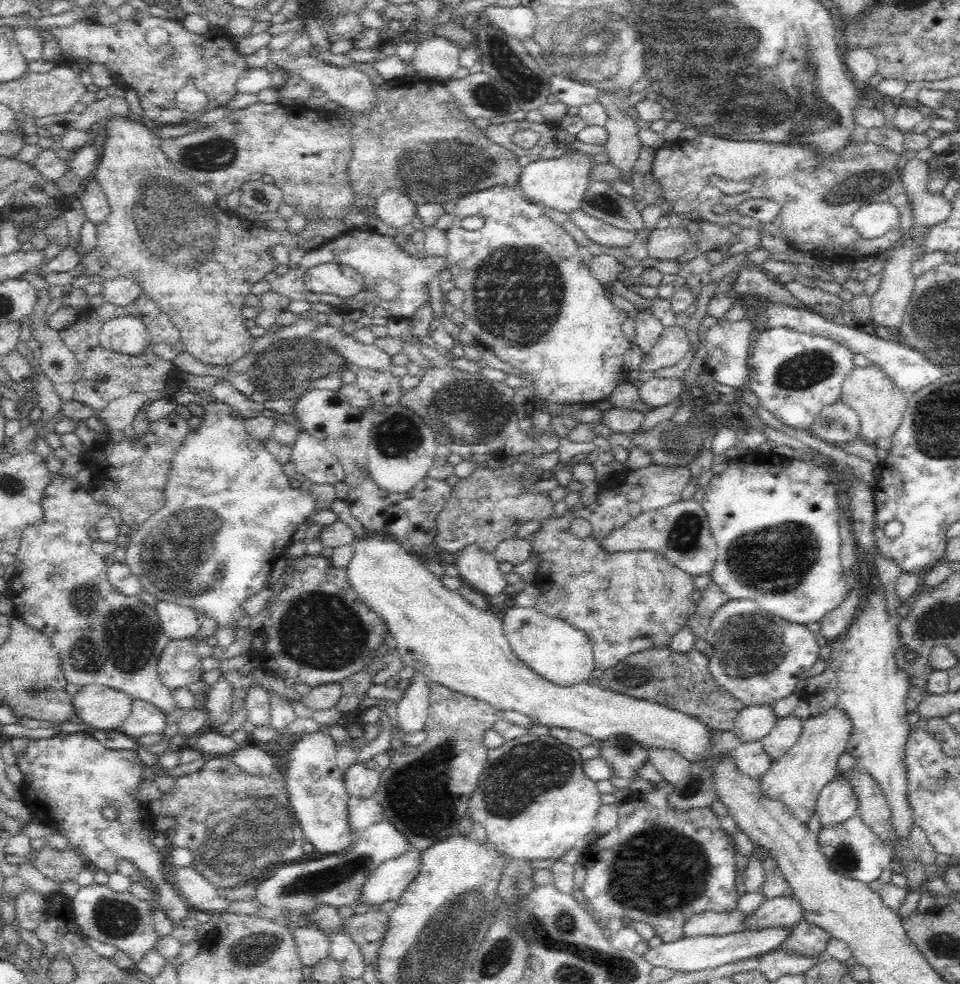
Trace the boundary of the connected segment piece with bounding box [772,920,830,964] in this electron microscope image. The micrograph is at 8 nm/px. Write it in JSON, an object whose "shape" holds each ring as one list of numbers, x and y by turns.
{"shape":[[802,920,791,928,786,938,784,938,784,942,772,951,802,955,802,957,812,959,816,964,823,960,821,956,827,949,829,940,830,937,823,928,818,928,816,925]]}

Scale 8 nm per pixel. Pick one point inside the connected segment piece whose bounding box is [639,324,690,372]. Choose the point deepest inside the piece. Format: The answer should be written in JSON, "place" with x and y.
{"place":[672,346]}

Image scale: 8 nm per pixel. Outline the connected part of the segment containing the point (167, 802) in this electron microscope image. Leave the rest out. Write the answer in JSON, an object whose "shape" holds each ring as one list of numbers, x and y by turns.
{"shape":[[207,757,197,772,176,777,176,784,170,792,162,792,160,798,148,803,148,812,152,813,152,818,167,816,174,819,174,825,168,833,168,844,172,848,190,850,194,857,192,868,210,881,216,890,257,883,267,878,276,864,286,865,287,862,300,862,300,858,305,858,299,845,304,839,304,830,295,823,292,807,289,806,288,788,284,787,284,768,278,763,268,775,252,776,241,772,230,757]]}

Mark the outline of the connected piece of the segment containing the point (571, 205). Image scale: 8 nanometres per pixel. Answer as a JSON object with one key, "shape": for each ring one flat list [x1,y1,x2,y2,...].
{"shape":[[582,152,574,156,562,155,562,158,556,158,556,160,538,160,538,162,527,160,519,177,519,190,529,204,541,206,544,210,554,210,570,215,574,210,581,209,589,186,589,169,592,164,594,164,592,156,582,154]]}

